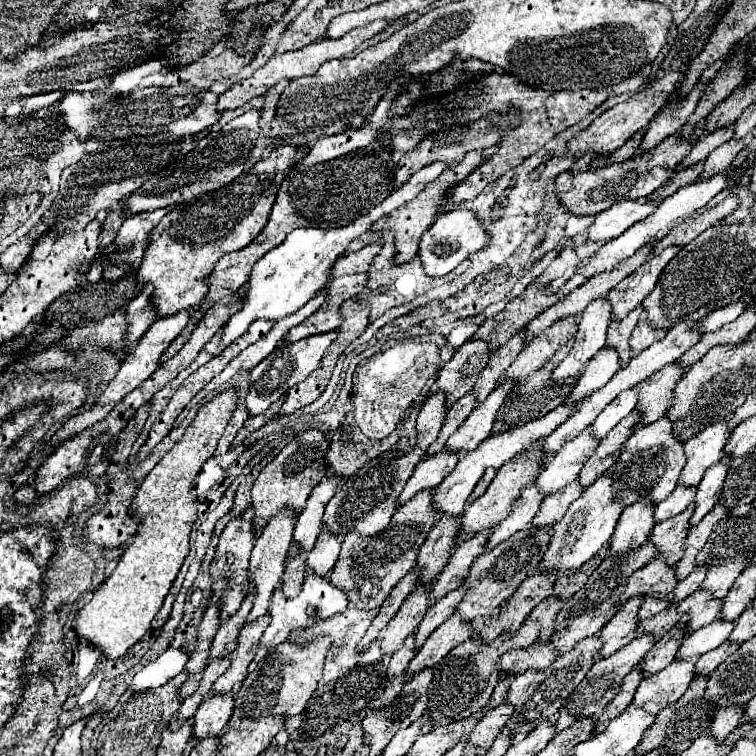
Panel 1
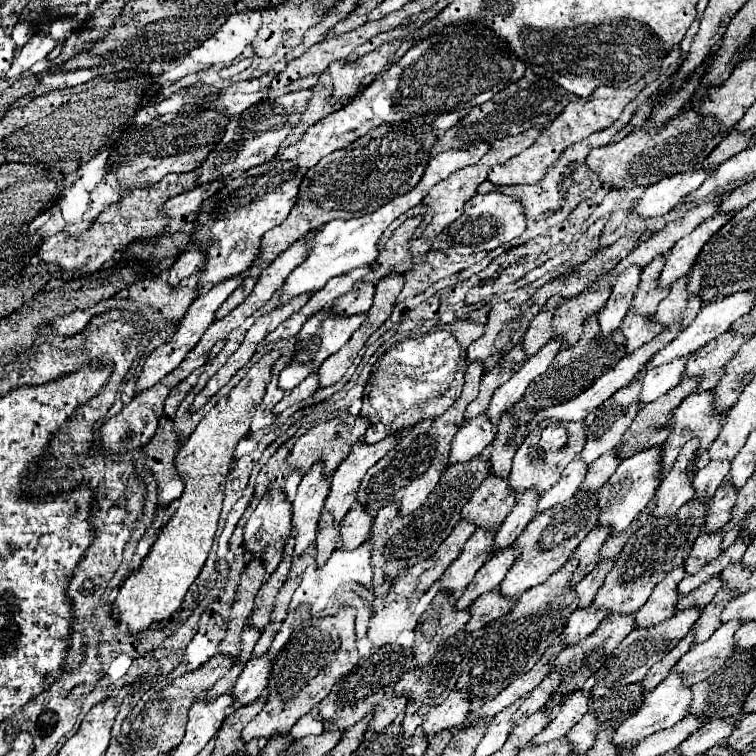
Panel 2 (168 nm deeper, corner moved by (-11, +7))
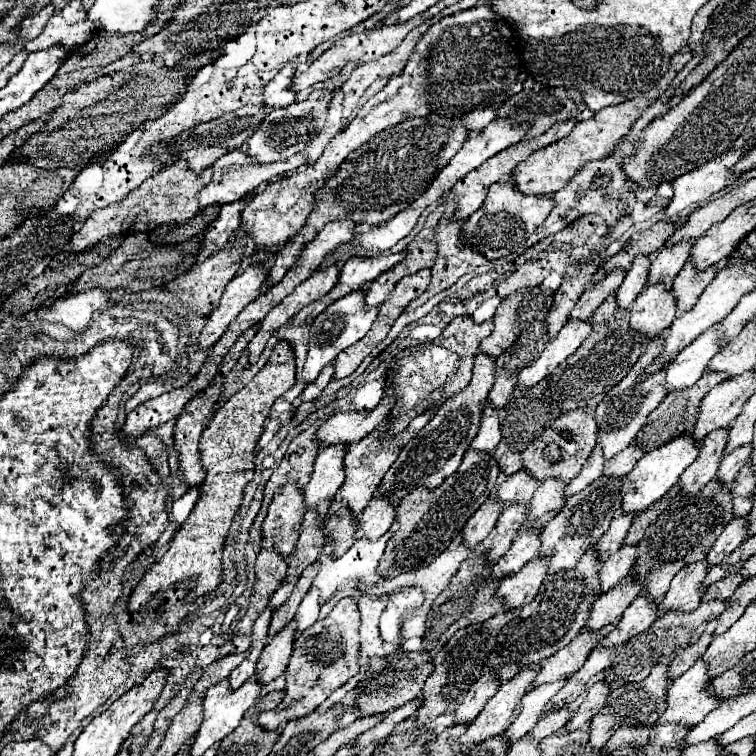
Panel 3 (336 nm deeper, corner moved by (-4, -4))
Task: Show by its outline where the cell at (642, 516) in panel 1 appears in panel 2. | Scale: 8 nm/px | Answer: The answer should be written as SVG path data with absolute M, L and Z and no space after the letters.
M689 440L679 452L673 470L663 478L661 486L657 488L657 494L653 498L657 508L651 512L651 516L671 516L679 510L679 506L695 496L695 490L691 488L693 472L687 472L687 464L691 464L695 448L699 448L699 444L695 444L695 440Z

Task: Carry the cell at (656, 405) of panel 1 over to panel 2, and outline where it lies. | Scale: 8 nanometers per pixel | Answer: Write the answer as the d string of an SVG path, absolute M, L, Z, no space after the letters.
M725 332L723 336L707 342L705 346L701 346L697 352L693 352L687 360L687 370L685 376L693 378L693 376L701 376L701 384L697 388L697 392L703 390L711 390L723 376L723 366L727 364L727 360L731 360L731 356L735 356L735 352L739 352L739 348L751 338L753 334L735 334L735 332Z

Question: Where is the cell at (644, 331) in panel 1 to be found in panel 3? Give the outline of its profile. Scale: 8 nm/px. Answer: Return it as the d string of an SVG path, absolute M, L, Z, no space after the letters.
M686 263L682 267L682 271L678 273L678 277L674 281L674 289L672 289L672 293L676 297L676 309L688 311L692 307L692 303L696 303L696 299L708 287L708 283L716 277L717 272L714 265L706 271L696 271L690 263Z

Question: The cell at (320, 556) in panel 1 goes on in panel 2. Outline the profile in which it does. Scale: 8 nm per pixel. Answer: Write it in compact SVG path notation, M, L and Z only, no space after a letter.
M355 504L343 522L339 524L341 530L341 548L343 550L355 550L363 542L369 540L371 536L371 526L373 526L373 514L369 514L361 504Z

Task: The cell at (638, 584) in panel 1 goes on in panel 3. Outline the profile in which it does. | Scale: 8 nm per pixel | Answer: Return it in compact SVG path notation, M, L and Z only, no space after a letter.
M734 519L730 521L724 531L720 533L720 537L714 541L714 545L710 547L704 563L708 567L714 567L718 563L722 563L724 557L728 557L736 547L740 547L740 543L746 539L746 519Z

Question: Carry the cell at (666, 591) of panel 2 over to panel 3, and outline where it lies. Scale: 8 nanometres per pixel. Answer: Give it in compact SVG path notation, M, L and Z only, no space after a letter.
M692 563L684 569L680 569L672 583L668 593L664 595L664 599L658 603L660 615L668 613L668 611L692 611L700 605L702 593L704 589L700 589L700 583L704 579L704 575L708 573L708 567L704 567L704 563Z

